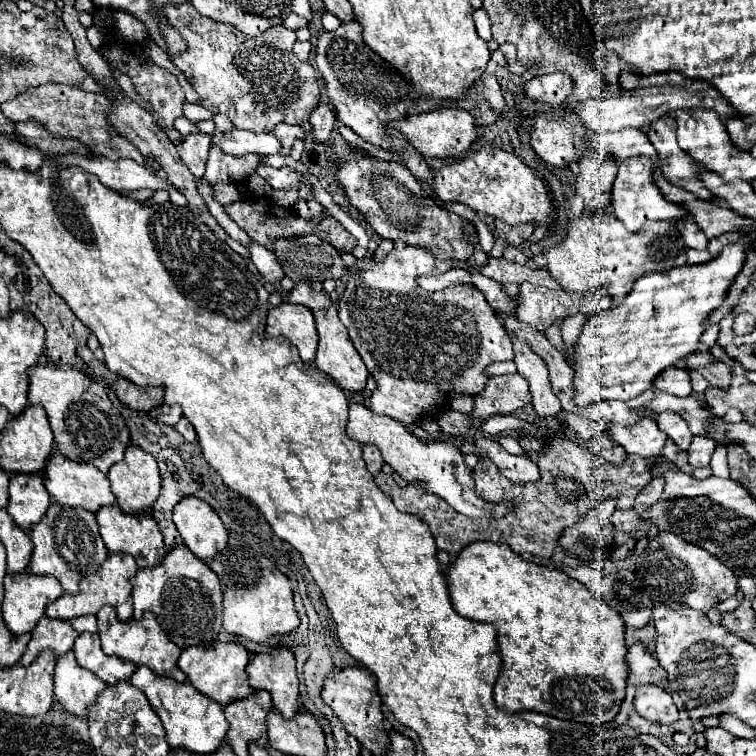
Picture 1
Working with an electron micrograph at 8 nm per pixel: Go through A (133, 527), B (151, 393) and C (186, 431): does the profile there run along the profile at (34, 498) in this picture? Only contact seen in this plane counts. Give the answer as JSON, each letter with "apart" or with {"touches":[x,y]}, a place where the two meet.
{"A":"apart","B":"apart","C":"apart"}

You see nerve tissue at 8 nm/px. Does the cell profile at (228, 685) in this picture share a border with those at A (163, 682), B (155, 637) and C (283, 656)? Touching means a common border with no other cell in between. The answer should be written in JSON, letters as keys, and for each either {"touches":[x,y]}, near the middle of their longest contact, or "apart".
{"A":{"touches":[204,694]},"B":{"touches":[179,667]},"C":{"touches":[248,674]}}

